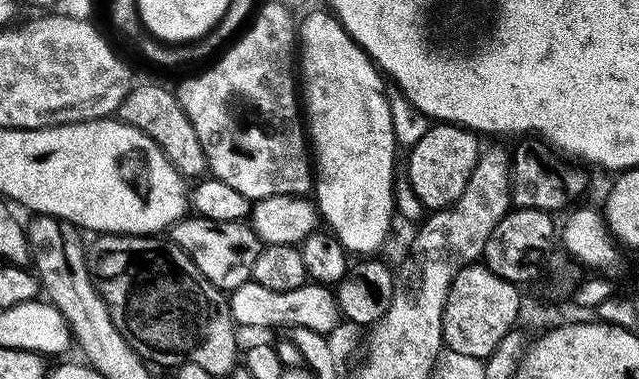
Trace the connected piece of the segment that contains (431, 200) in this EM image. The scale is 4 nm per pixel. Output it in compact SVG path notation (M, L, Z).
M433 124L426 134L408 151L409 177L407 183L426 211L445 210L453 206L467 188L471 172L479 157L478 139L470 131L448 124Z

